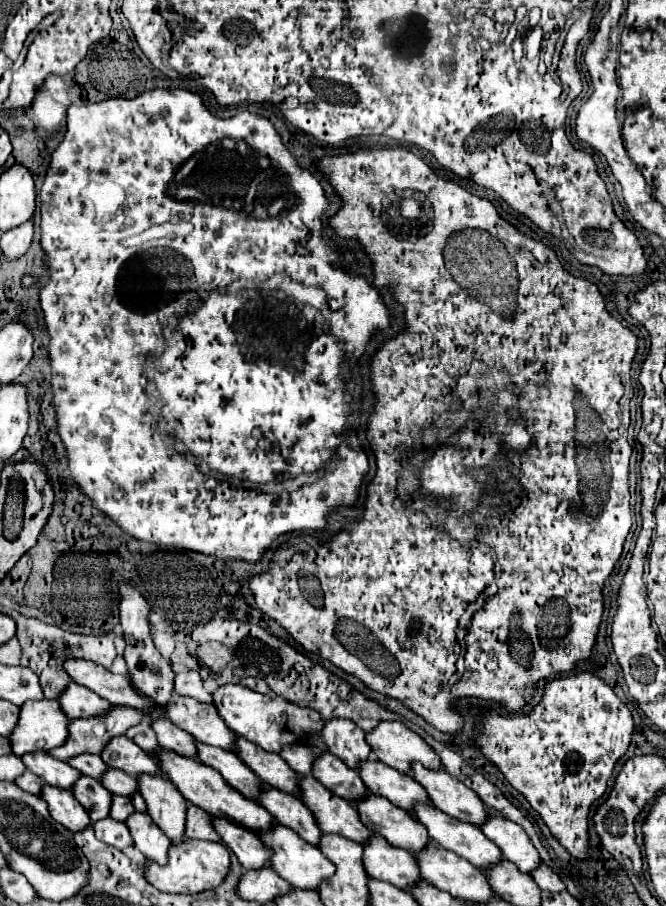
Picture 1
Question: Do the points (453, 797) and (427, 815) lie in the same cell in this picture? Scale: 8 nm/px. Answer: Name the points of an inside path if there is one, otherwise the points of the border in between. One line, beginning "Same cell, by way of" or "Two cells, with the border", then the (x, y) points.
Two cells, with the border (430, 803), (436, 809), (446, 813), (446, 815), (451, 815), (456, 819), (460, 819), (460, 821), (465, 821), (479, 827)

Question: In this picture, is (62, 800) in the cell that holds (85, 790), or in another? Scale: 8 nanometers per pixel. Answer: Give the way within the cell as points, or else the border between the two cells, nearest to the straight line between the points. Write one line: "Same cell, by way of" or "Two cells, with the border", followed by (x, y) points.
Two cells, with the border (72, 790), (74, 799), (88, 812), (91, 824)

